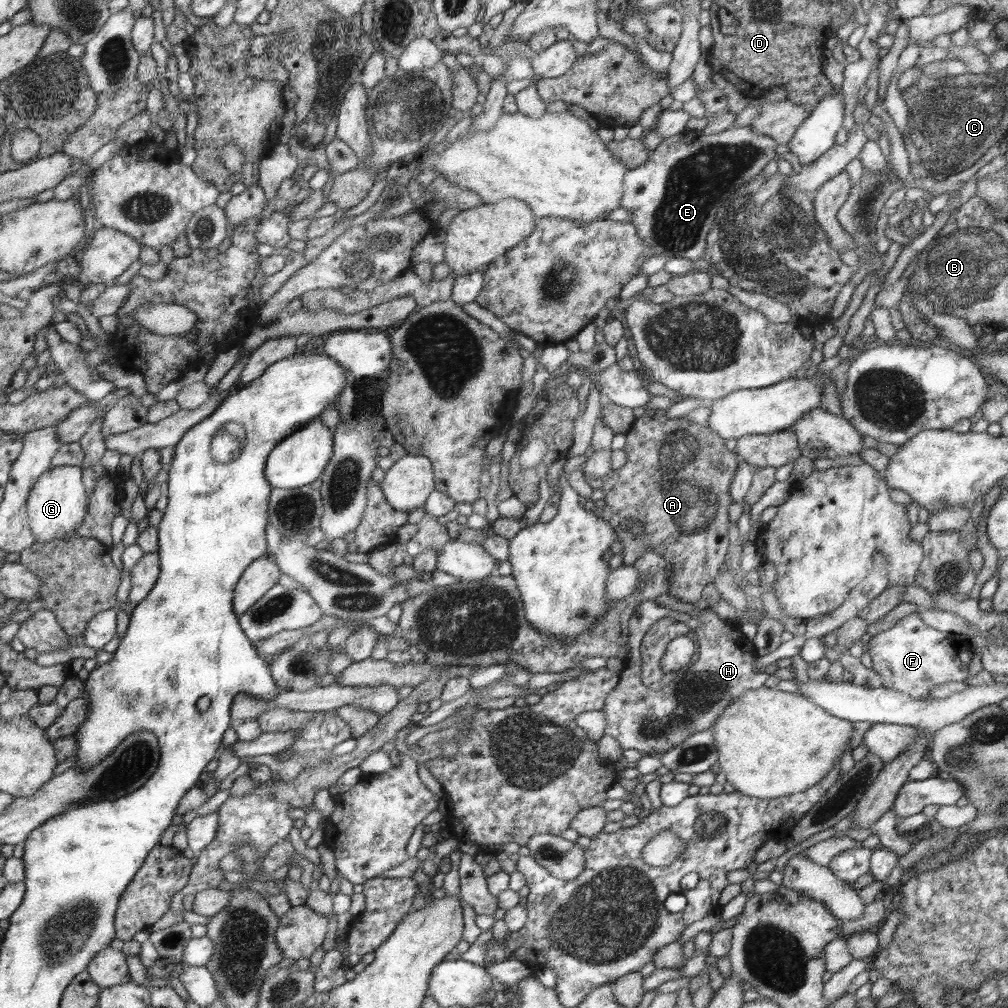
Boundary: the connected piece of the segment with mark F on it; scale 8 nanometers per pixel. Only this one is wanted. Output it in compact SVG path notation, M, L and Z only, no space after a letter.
M918 610L901 618L888 630L872 636L868 654L872 660L871 670L882 680L883 688L893 689L916 701L929 700L934 686L948 682L967 680L973 651L964 637L940 632L930 627L918 614Z

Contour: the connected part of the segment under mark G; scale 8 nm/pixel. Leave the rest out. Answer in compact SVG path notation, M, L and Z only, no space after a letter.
M65 466L51 468L42 474L34 483L27 498L27 512L32 534L40 544L50 540L62 539L84 522L90 510L90 494L87 492L86 483L83 481L82 467Z

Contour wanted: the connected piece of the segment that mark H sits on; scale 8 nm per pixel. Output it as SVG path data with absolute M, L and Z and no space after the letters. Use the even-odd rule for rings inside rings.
M655 600L640 603L640 616L636 618L636 624L632 624L632 640L628 639L628 644L628 659L624 659L620 673L622 678L615 691L607 696L606 707L601 709L607 723L603 734L614 737L624 751L634 749L644 755L656 756L670 752L698 732L711 729L735 700L748 690L765 687L770 676L753 672L752 666L758 656L752 641L739 626L719 617L710 607L698 616L691 616L664 607ZM660 619L672 619L689 626L697 638L698 654L672 682L659 690L651 690L641 680L638 648L648 628Z

